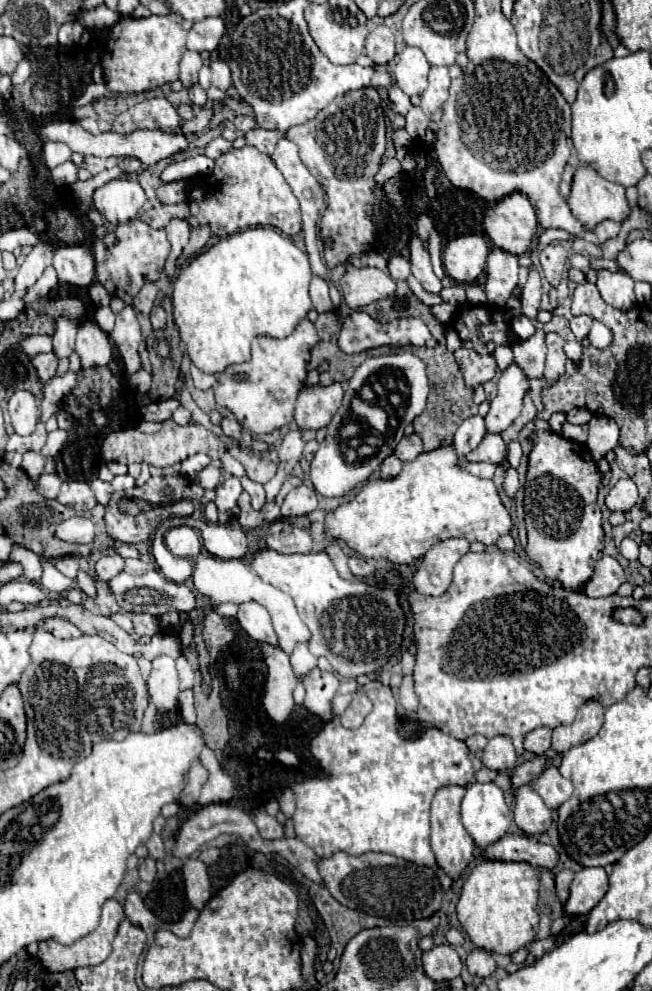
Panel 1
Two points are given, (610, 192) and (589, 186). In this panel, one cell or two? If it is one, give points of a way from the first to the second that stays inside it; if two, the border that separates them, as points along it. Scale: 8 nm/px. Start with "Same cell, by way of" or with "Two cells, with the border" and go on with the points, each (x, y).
Same cell, by way of (591, 187)

